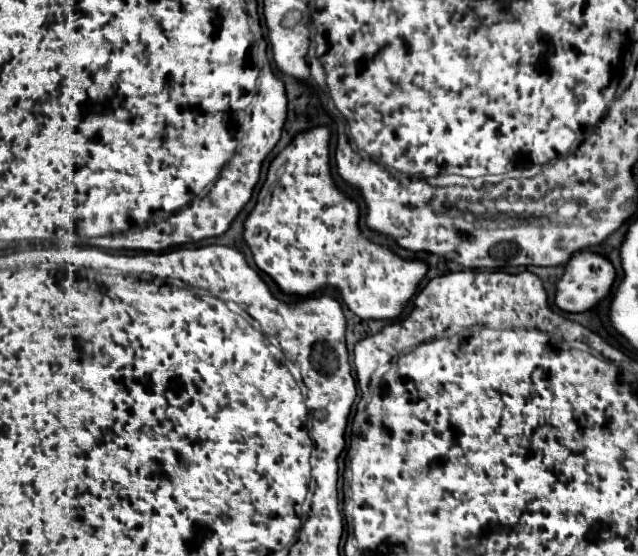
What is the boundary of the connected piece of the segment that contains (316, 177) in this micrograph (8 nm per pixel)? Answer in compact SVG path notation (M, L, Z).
M326 127L308 129L292 139L268 167L268 179L258 193L258 203L244 223L244 239L252 249L254 263L268 273L284 293L308 295L328 285L340 289L344 303L360 319L394 319L416 293L418 281L426 275L426 263L404 261L388 247L370 243L358 229L358 205L336 189L328 165L330 131Z

